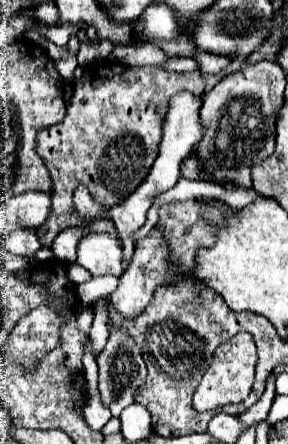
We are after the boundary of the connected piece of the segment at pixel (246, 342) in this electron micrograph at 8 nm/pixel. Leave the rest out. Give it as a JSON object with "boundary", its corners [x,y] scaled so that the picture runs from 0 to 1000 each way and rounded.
{"boundary":[[[837,745],[785,770],[771,770],[750,784],[736,815],[674,883],[674,896],[667,896],[674,919],[681,923],[743,923],[743,919],[764,919],[785,910],[840,905],[868,887],[868,874],[875,874],[875,860],[885,851],[892,809],[885,770],[875,757],[851,745]]]}

